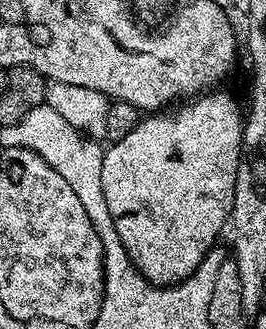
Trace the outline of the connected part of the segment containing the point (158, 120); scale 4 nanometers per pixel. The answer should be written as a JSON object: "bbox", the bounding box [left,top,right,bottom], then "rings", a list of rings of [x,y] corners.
{"bbox":[102,91,245,285],"rings":[[[208,91],[187,103],[177,104],[167,111],[157,111],[140,119],[136,126],[125,138],[111,142],[104,149],[102,159],[102,195],[106,195],[106,207],[110,207],[110,219],[114,219],[114,227],[118,231],[118,239],[122,239],[122,247],[130,255],[130,259],[136,264],[136,269],[147,281],[154,285],[177,285],[179,281],[186,280],[195,269],[200,266],[202,259],[217,244],[220,232],[225,232],[232,216],[232,204],[234,203],[234,183],[238,175],[238,163],[240,162],[240,148],[244,142],[245,114],[242,105],[235,101],[228,93],[216,93],[220,91]]]}

